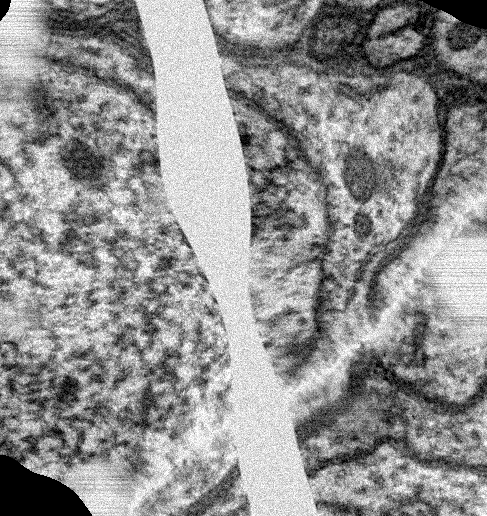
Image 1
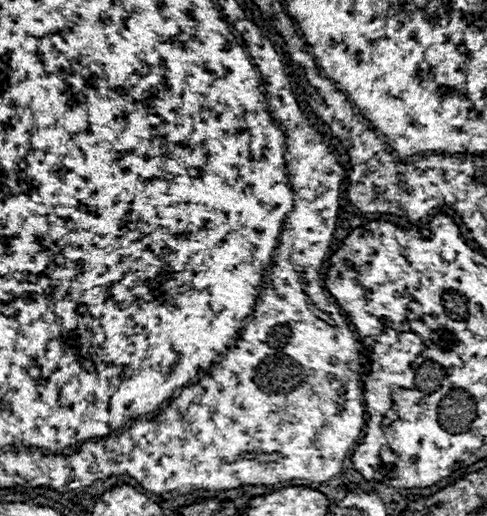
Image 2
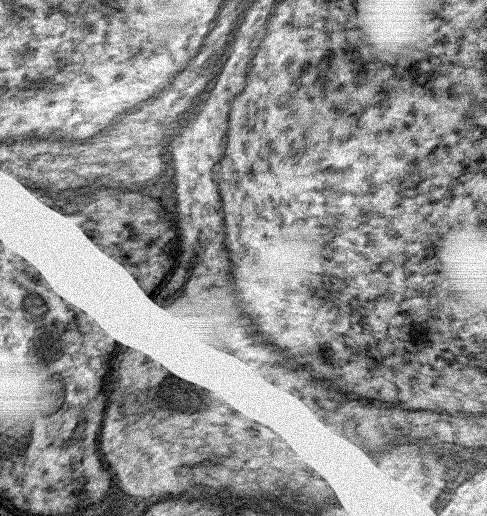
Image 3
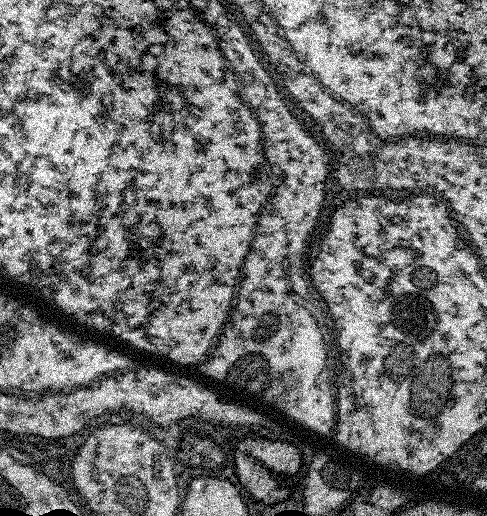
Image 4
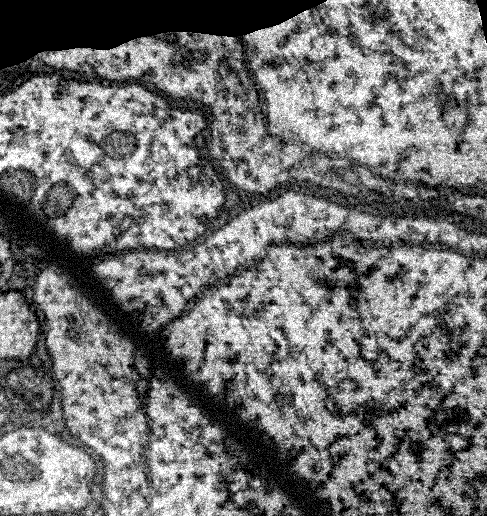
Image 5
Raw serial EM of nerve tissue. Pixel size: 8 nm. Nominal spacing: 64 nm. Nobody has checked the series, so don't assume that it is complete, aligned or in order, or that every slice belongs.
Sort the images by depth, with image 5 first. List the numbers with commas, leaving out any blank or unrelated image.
5, 2, 3, 4, 1

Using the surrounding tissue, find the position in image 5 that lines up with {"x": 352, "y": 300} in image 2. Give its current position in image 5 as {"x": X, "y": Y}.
{"x": 157, "y": 235}

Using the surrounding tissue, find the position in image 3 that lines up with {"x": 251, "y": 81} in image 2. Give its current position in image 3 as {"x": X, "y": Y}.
{"x": 265, "y": 41}

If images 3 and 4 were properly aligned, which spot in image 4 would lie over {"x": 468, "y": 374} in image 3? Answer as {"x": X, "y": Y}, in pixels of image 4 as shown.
{"x": 28, "y": 342}

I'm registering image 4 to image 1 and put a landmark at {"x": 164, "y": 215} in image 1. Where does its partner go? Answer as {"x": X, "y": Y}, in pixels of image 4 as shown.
{"x": 129, "y": 309}

